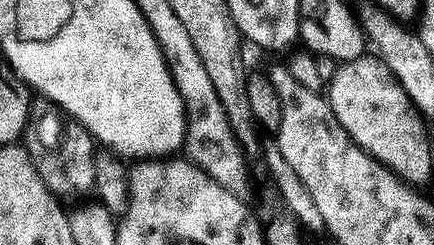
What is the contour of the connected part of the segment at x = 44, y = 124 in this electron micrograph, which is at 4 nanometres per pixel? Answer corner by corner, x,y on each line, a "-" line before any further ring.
39,96
32,101
21,142
41,180
54,195
83,194
92,189
97,143
84,126
64,114
49,99

